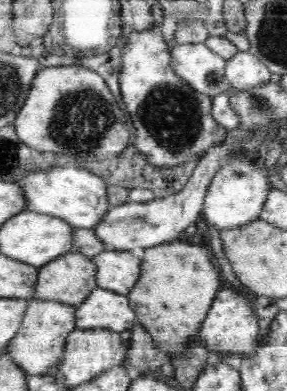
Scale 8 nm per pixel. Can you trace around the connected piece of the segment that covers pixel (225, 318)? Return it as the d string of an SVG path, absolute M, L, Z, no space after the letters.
M221 290L210 306L206 320L198 330L197 341L207 350L244 356L258 342L259 325L249 300L233 290Z

